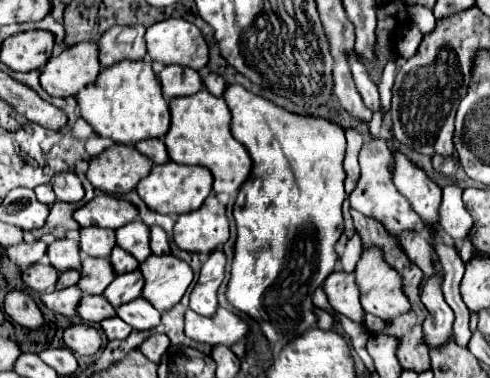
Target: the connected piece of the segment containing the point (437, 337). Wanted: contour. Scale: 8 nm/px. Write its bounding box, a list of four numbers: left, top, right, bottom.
[422,276,454,350]

